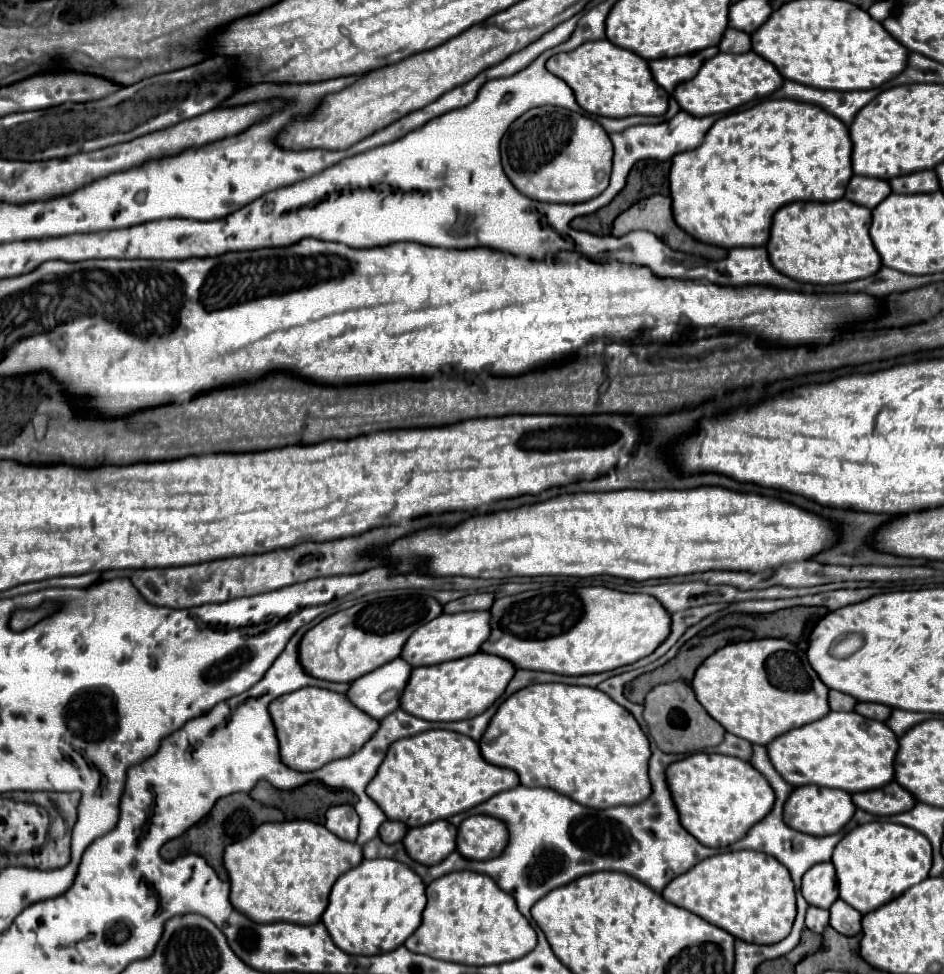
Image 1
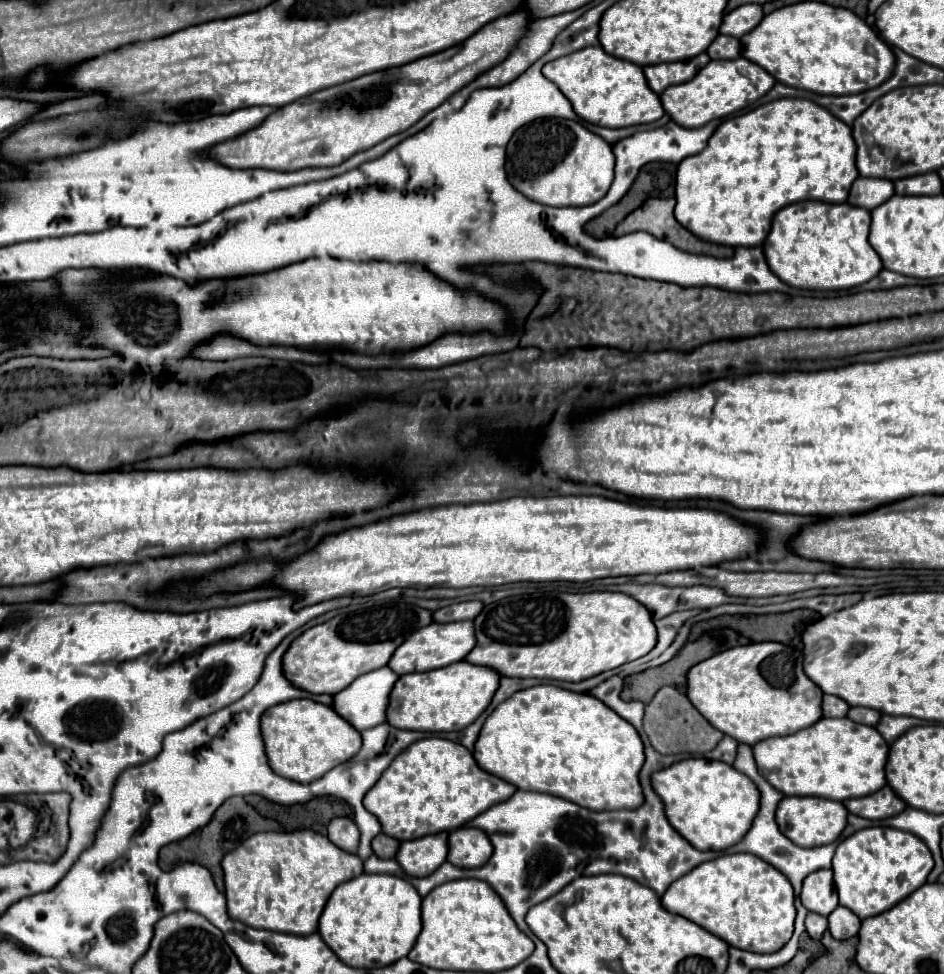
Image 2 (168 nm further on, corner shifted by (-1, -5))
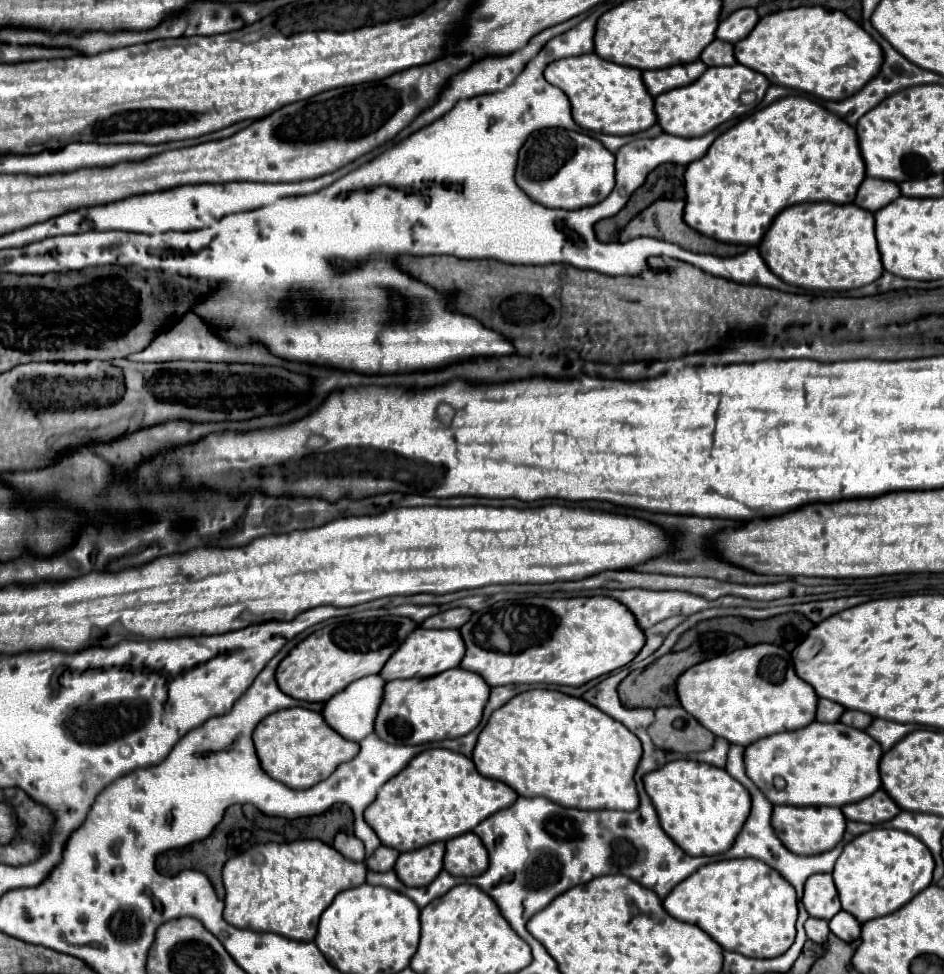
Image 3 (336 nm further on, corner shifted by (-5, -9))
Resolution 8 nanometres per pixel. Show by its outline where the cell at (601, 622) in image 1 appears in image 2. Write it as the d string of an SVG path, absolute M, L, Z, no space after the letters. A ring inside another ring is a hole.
M534 592L534 594L522 594L522 596L510 596L504 598L500 602L488 604L484 606L484 610L476 616L474 620L476 626L476 646L474 650L466 656L466 660L470 664L482 664L482 666L490 666L494 668L500 676L510 676L510 678L550 678L550 680L566 680L566 682L580 682L586 678L592 678L600 672L618 668L626 662L638 660L642 656L646 656L654 646L656 646L656 626L652 622L650 612L646 612L646 608L642 608L642 604L638 604L632 596L626 594L618 594L618 592L590 592L590 594L570 594L570 592Z

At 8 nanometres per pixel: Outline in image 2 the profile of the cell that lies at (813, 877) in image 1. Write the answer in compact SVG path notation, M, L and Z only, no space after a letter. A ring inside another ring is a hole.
M818 870L806 876L800 898L806 910L828 916L838 906L838 894L836 894L832 870Z

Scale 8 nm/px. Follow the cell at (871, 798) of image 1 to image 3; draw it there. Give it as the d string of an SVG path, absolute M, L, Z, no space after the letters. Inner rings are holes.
M880 788L876 790L872 796L854 802L854 804L846 804L842 806L842 812L848 820L854 822L868 822L868 824L882 824L886 820L892 820L900 808L898 804Z

